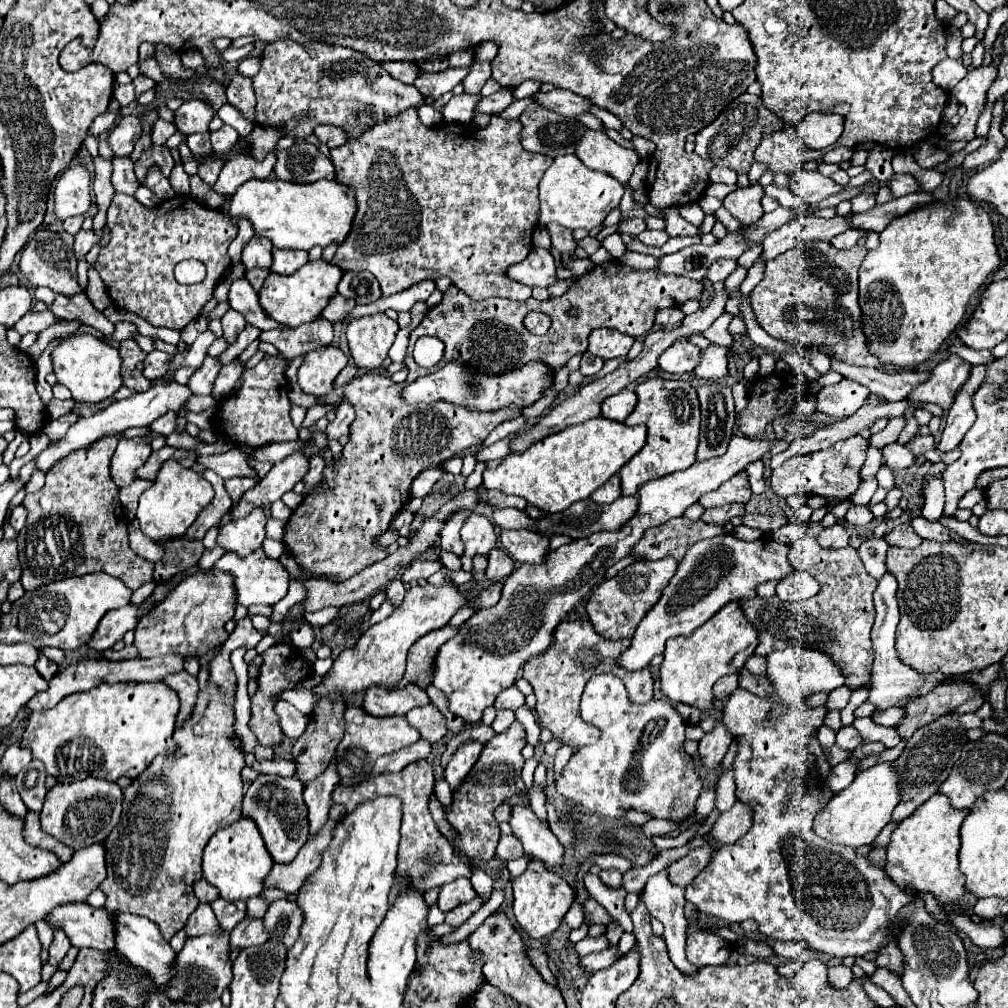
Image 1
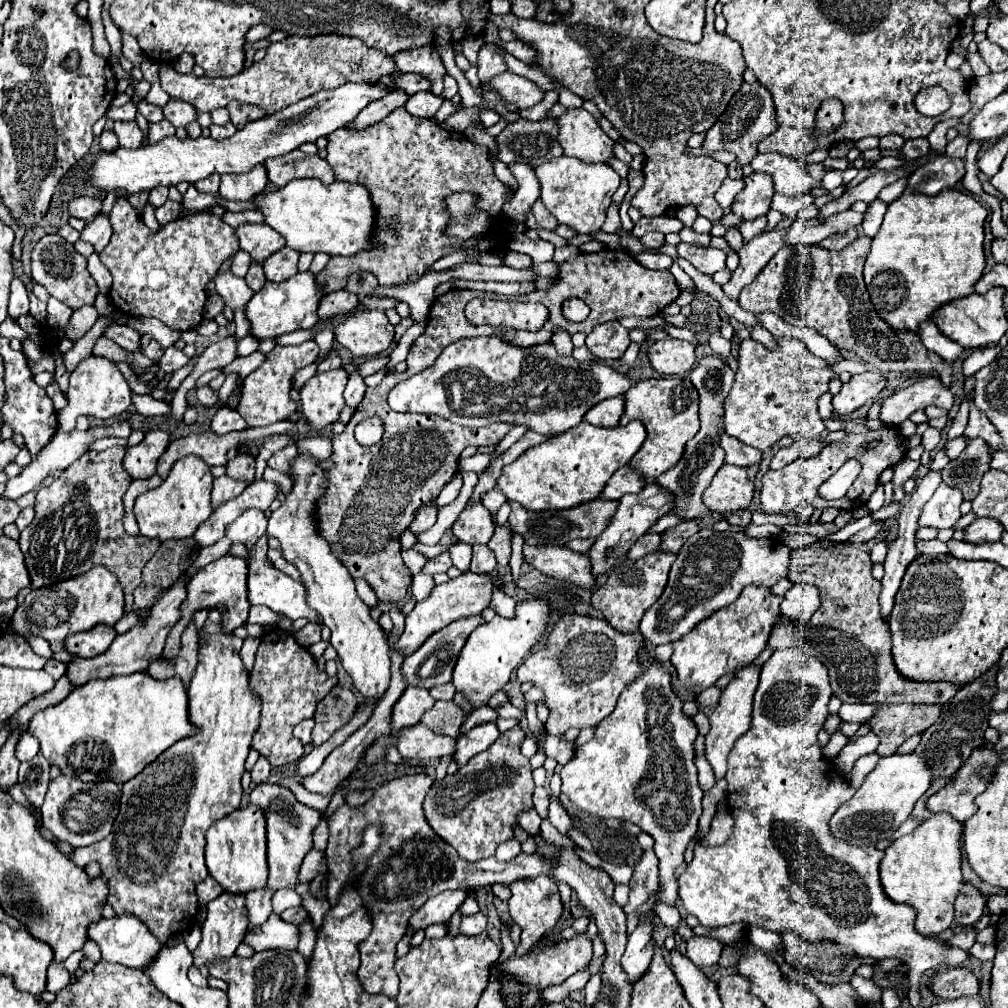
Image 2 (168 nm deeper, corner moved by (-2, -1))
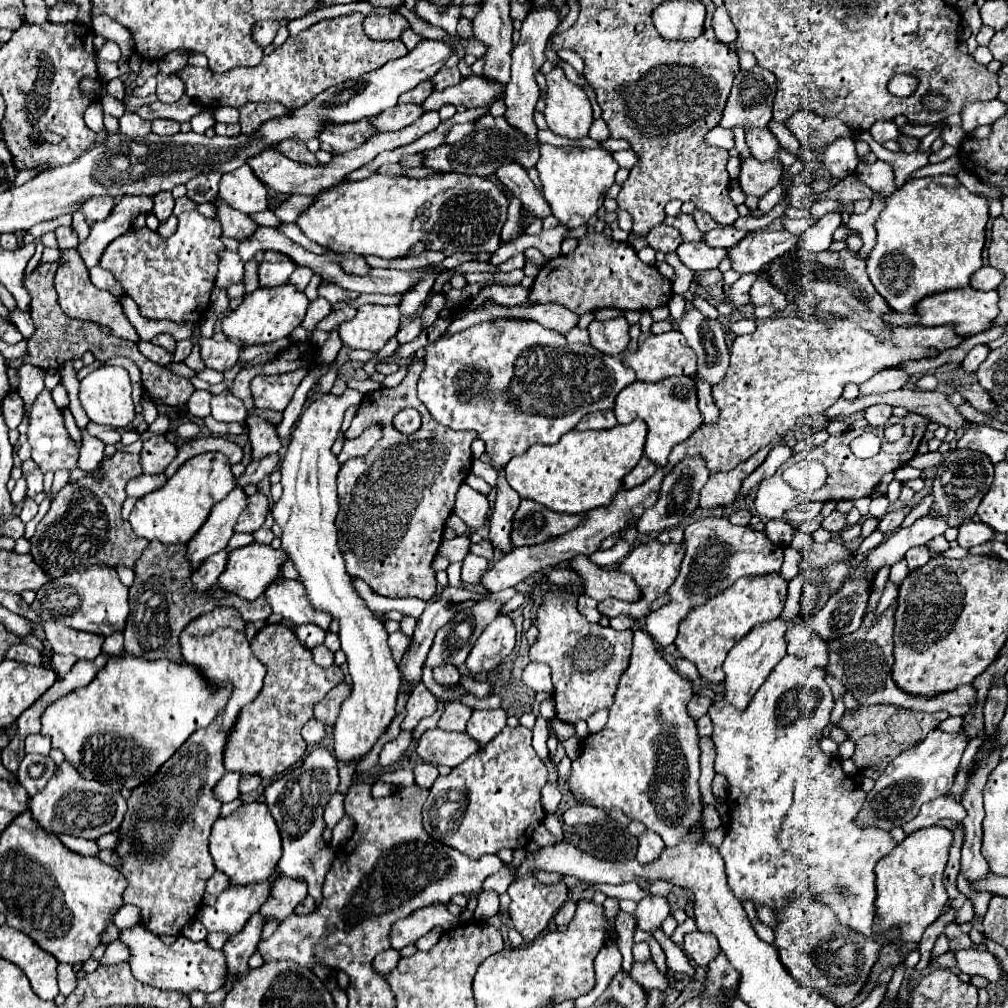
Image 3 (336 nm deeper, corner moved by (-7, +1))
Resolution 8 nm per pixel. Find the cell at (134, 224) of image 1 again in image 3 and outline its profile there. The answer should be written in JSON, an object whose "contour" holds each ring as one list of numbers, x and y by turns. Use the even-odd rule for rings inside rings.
{"contour":[[191,210,179,214,177,232,169,238,159,236,147,226,129,228,105,248,99,264,121,282,125,294,137,302,145,318,201,322,215,288,219,250,225,248,221,236,221,224,217,220]]}

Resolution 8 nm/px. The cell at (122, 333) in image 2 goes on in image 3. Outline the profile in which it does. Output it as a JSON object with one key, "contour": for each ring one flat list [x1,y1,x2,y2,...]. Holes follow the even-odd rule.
{"contour":[[139,340,137,346,139,346,139,350,141,350,149,360,153,360,153,362,157,362,157,364,161,364,161,366,165,366,167,362,171,362,171,354,167,354,163,348,159,348,159,346,151,344,151,342]]}

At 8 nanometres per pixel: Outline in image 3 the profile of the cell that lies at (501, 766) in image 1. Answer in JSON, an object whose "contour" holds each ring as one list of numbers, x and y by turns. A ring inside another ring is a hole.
{"contour":[[523,726,505,728,447,776,437,776,423,806,423,826,429,836,469,858,497,854,501,848,523,848,545,818,539,804,545,782,547,768,531,746,531,730]]}

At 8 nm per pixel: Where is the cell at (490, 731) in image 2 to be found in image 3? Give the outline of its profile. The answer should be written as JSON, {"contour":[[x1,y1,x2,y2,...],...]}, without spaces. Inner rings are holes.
{"contour":[[473,710,473,716,467,722,467,734,479,742,479,746,487,746,503,728,507,714,505,710]]}

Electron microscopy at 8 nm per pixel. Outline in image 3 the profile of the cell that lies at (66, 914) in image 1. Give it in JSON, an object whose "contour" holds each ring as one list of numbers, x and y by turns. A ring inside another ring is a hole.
{"contour":[[135,924,121,930,119,940,129,948,129,966,135,978,143,984,161,988,161,990,179,990,179,992,215,992,225,984,225,956,221,950,213,950,207,942,189,942,185,936,171,946,163,944,145,924]]}

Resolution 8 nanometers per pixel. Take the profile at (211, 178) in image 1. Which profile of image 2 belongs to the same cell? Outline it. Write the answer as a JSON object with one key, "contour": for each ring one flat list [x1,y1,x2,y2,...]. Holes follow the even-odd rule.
{"contour":[[208,176,208,178,204,178,204,180,200,180,200,182,196,182,194,184,196,186,196,190,198,192,218,192,218,186,220,186,220,176]]}

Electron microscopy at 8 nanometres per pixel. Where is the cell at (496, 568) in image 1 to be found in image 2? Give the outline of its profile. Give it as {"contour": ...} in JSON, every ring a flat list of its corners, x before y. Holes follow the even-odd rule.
{"contour":[[508,522,506,524,496,524,494,536,488,542,488,548,494,550,496,560,498,560,500,566,508,566,508,562,510,562,510,554,512,554,512,548,510,548,512,532,514,530,512,530,512,526]]}

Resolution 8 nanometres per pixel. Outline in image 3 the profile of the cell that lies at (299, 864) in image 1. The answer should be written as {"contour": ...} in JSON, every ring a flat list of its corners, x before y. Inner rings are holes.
{"contour":[[255,912,247,924,243,926,243,930,235,936,231,936,225,946,223,946,223,954,227,960,227,968,231,968,233,972,247,972,247,960,249,956,257,950,257,944,261,940,261,930,263,930,261,922,261,912]]}

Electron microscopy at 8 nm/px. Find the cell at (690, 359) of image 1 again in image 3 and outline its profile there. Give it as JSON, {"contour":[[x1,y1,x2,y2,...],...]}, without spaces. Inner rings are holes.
{"contour":[[679,330,665,334,651,334,635,354,623,358,625,366,633,368,637,380,659,382,669,376,693,376,697,370,697,356,685,342]]}

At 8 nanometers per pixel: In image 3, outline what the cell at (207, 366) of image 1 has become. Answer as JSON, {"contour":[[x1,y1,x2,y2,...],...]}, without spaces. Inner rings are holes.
{"contour":[[229,390,211,398,211,416,219,422,245,422,247,408]]}

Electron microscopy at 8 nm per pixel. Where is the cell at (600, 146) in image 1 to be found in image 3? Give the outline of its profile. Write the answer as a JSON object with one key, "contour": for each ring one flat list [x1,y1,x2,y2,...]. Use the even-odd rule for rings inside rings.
{"contour":[[561,68,547,74,547,108,545,120,553,134,581,140,589,136,593,124,593,108,585,92,565,78]]}

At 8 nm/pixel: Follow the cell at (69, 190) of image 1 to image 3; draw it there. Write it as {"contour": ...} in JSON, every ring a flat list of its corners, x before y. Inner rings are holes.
{"contour":[[93,196,93,198,87,198,77,208,77,212,81,212,89,222,97,222,97,220,105,220,113,206,115,206,115,198,111,198,111,196]]}

